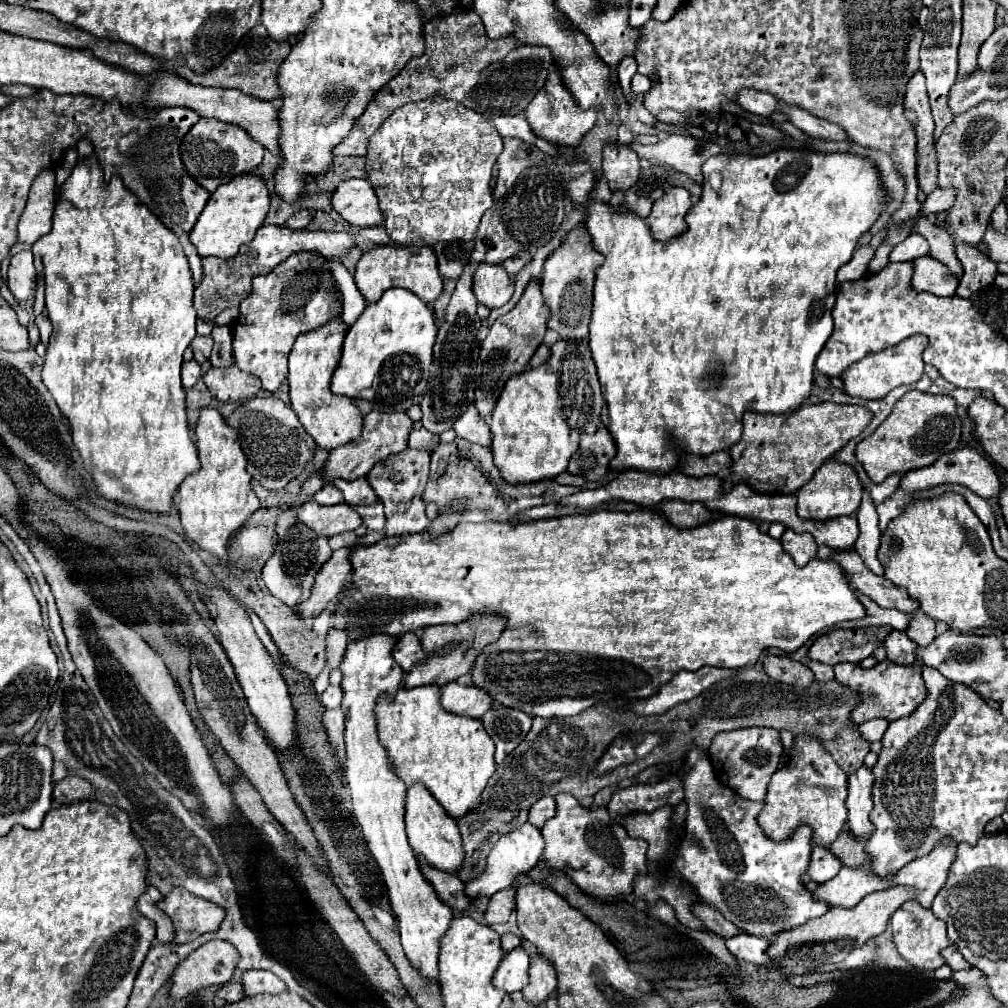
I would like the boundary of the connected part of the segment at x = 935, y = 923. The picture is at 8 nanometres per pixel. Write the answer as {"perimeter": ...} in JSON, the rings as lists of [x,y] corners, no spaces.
{"perimeter":[[[909,900],[893,914],[891,928],[893,928],[893,942],[899,950],[899,954],[911,966],[921,968],[921,970],[937,970],[939,966],[943,966],[941,950],[949,944],[947,926],[943,926],[943,922],[939,918],[935,918],[931,910],[919,906],[919,902],[915,902],[915,900]]]}

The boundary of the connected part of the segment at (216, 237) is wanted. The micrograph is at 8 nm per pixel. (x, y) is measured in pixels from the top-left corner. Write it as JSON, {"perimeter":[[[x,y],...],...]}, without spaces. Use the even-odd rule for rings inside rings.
{"perimeter":[[[253,172],[239,174],[239,178],[233,178],[225,186],[219,186],[211,194],[207,206],[203,208],[203,214],[199,216],[189,236],[199,256],[219,256],[219,258],[235,256],[239,252],[239,246],[251,242],[257,228],[263,224],[269,210],[269,200],[271,196],[265,180]]]}

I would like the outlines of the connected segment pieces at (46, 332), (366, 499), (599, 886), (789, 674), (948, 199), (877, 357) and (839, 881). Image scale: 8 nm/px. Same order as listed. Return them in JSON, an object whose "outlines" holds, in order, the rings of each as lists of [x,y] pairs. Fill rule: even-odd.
{"outlines":[[[[37,316],[35,318],[35,324],[39,326],[39,332],[41,332],[41,342],[47,344],[49,342],[49,336],[51,336],[51,322],[47,316]]],[[[357,478],[351,482],[335,480],[333,486],[337,486],[343,492],[345,502],[351,506],[373,506],[377,502],[377,494],[365,478]]],[[[557,794],[555,802],[557,814],[541,828],[545,838],[541,860],[545,860],[551,868],[565,872],[583,892],[599,900],[629,894],[633,890],[635,874],[647,872],[647,842],[629,838],[623,826],[609,819],[605,807],[581,808],[571,794]]],[[[767,656],[763,660],[763,668],[765,668],[767,676],[773,678],[775,682],[783,682],[783,684],[791,684],[791,686],[807,688],[815,680],[813,672],[805,664],[795,662],[789,656]]],[[[937,188],[935,192],[931,192],[927,196],[921,212],[931,218],[935,212],[945,212],[953,204],[955,204],[955,190],[951,190],[951,188]]],[[[911,336],[905,342],[901,342],[899,346],[881,350],[877,354],[871,354],[867,358],[863,358],[861,362],[855,362],[843,376],[843,384],[845,384],[845,392],[849,396],[859,396],[859,398],[867,398],[867,400],[877,400],[887,396],[893,388],[903,386],[903,384],[915,384],[921,376],[923,376],[923,368],[925,362],[921,358],[923,350],[927,348],[927,338],[919,336]]],[[[871,864],[861,866],[861,868],[849,868],[845,866],[835,878],[823,882],[817,890],[813,890],[813,894],[819,900],[829,902],[831,906],[843,906],[843,908],[851,908],[855,906],[865,894],[875,892],[875,890],[883,890],[889,888],[891,878],[895,874],[887,874],[887,878],[879,878],[873,870]]]]}

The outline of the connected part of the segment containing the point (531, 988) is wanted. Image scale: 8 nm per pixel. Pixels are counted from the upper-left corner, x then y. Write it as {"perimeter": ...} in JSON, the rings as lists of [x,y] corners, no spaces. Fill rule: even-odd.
{"perimeter":[[[533,956],[529,970],[529,986],[523,988],[523,1000],[529,1004],[543,1004],[557,986],[555,968],[541,956]]]}

